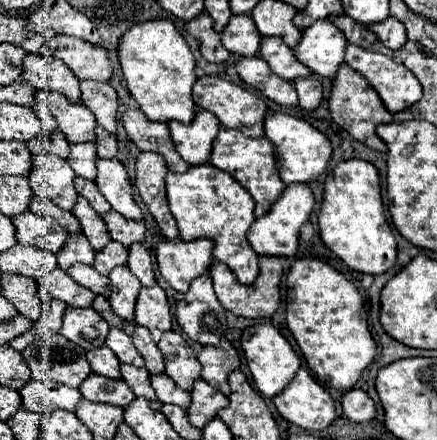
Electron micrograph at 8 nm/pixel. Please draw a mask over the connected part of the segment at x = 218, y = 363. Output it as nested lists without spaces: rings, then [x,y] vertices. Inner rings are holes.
[[[221,338],[219,346],[205,346],[205,348],[201,348],[201,352],[197,354],[197,360],[203,366],[201,378],[227,396],[229,394],[227,376],[229,376],[229,372],[233,368],[239,366],[239,354],[231,346],[231,342],[227,338]]]

